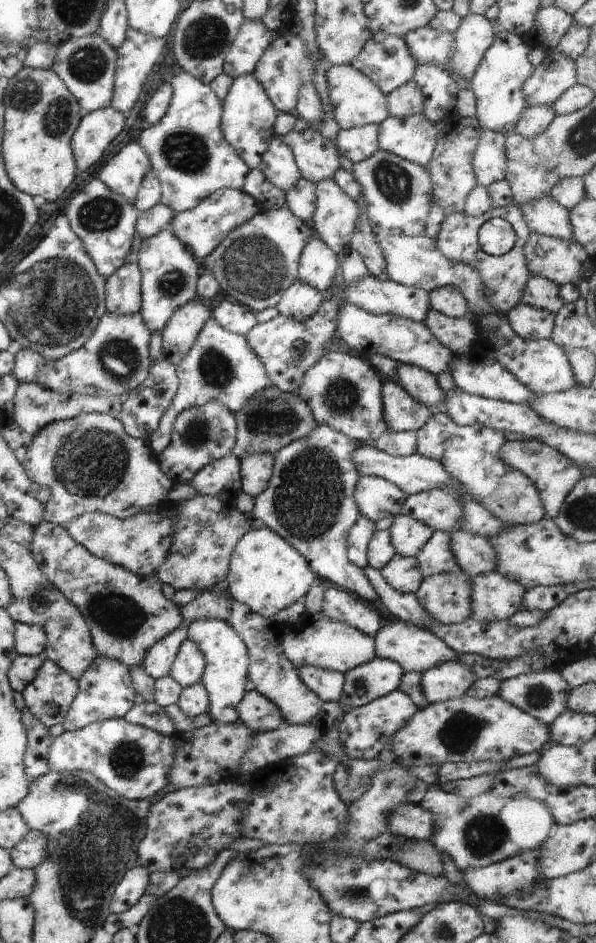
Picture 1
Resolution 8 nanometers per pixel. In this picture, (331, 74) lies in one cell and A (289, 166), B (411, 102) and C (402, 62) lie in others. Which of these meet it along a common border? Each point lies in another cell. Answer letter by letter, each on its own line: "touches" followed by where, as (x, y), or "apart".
A: apart
B: touches (386, 106)
C: touches (368, 79)

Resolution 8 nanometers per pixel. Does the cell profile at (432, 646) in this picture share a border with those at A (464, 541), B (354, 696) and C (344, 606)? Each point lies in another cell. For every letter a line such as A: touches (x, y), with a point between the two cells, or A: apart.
A: apart
B: touches (392, 661)
C: touches (378, 629)

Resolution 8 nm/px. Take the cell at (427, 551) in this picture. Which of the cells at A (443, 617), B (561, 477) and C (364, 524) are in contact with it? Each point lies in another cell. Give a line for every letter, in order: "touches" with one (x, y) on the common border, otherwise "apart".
A: touches (443, 572)
B: apart
C: apart

